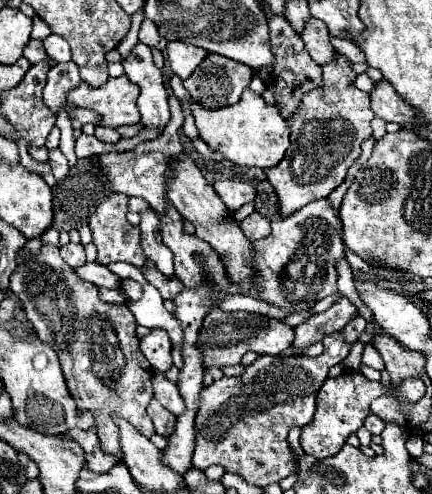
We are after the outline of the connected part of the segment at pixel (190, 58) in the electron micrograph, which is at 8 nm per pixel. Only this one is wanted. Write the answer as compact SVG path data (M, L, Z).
M169 42L167 44L167 56L169 56L169 66L179 78L187 78L189 74L195 72L195 68L205 60L209 52L197 46L191 46L187 42Z

